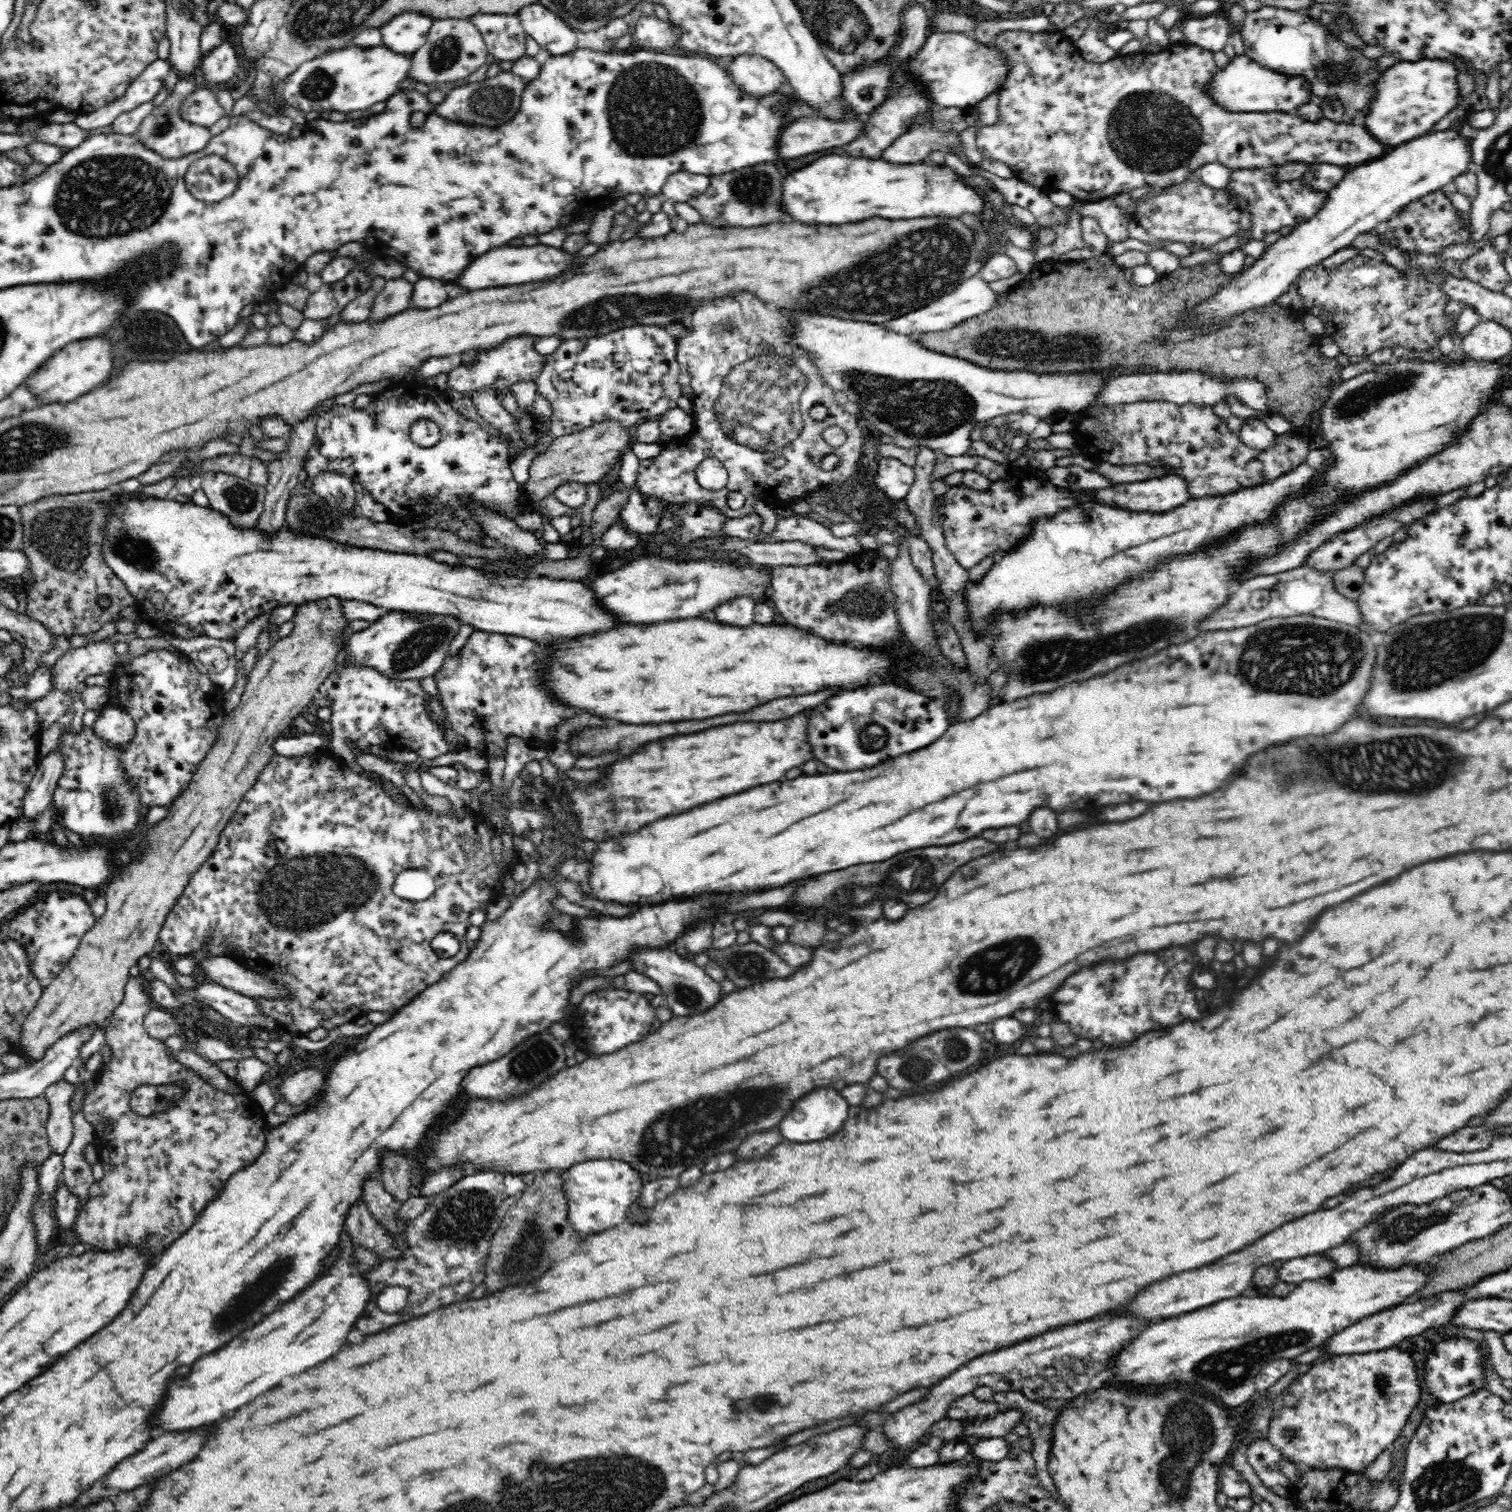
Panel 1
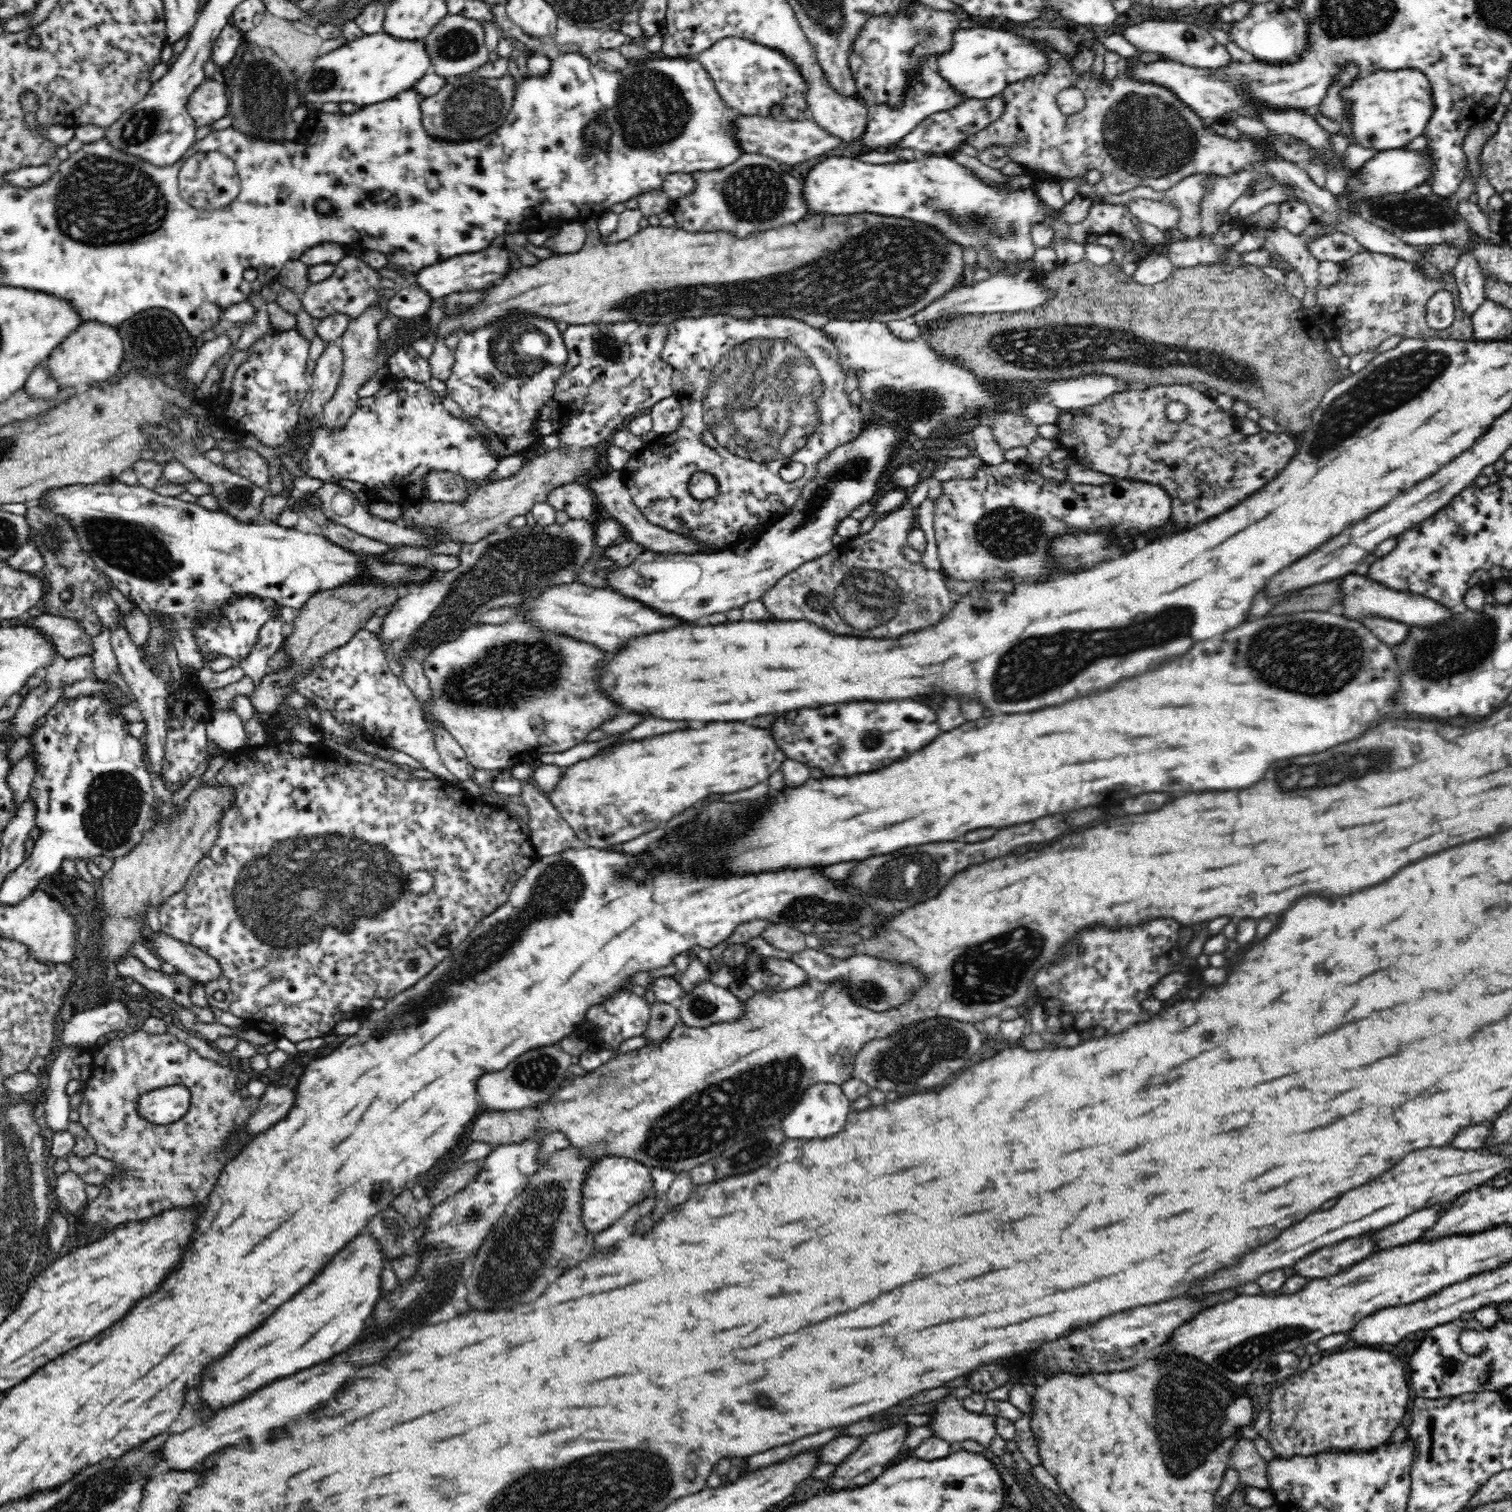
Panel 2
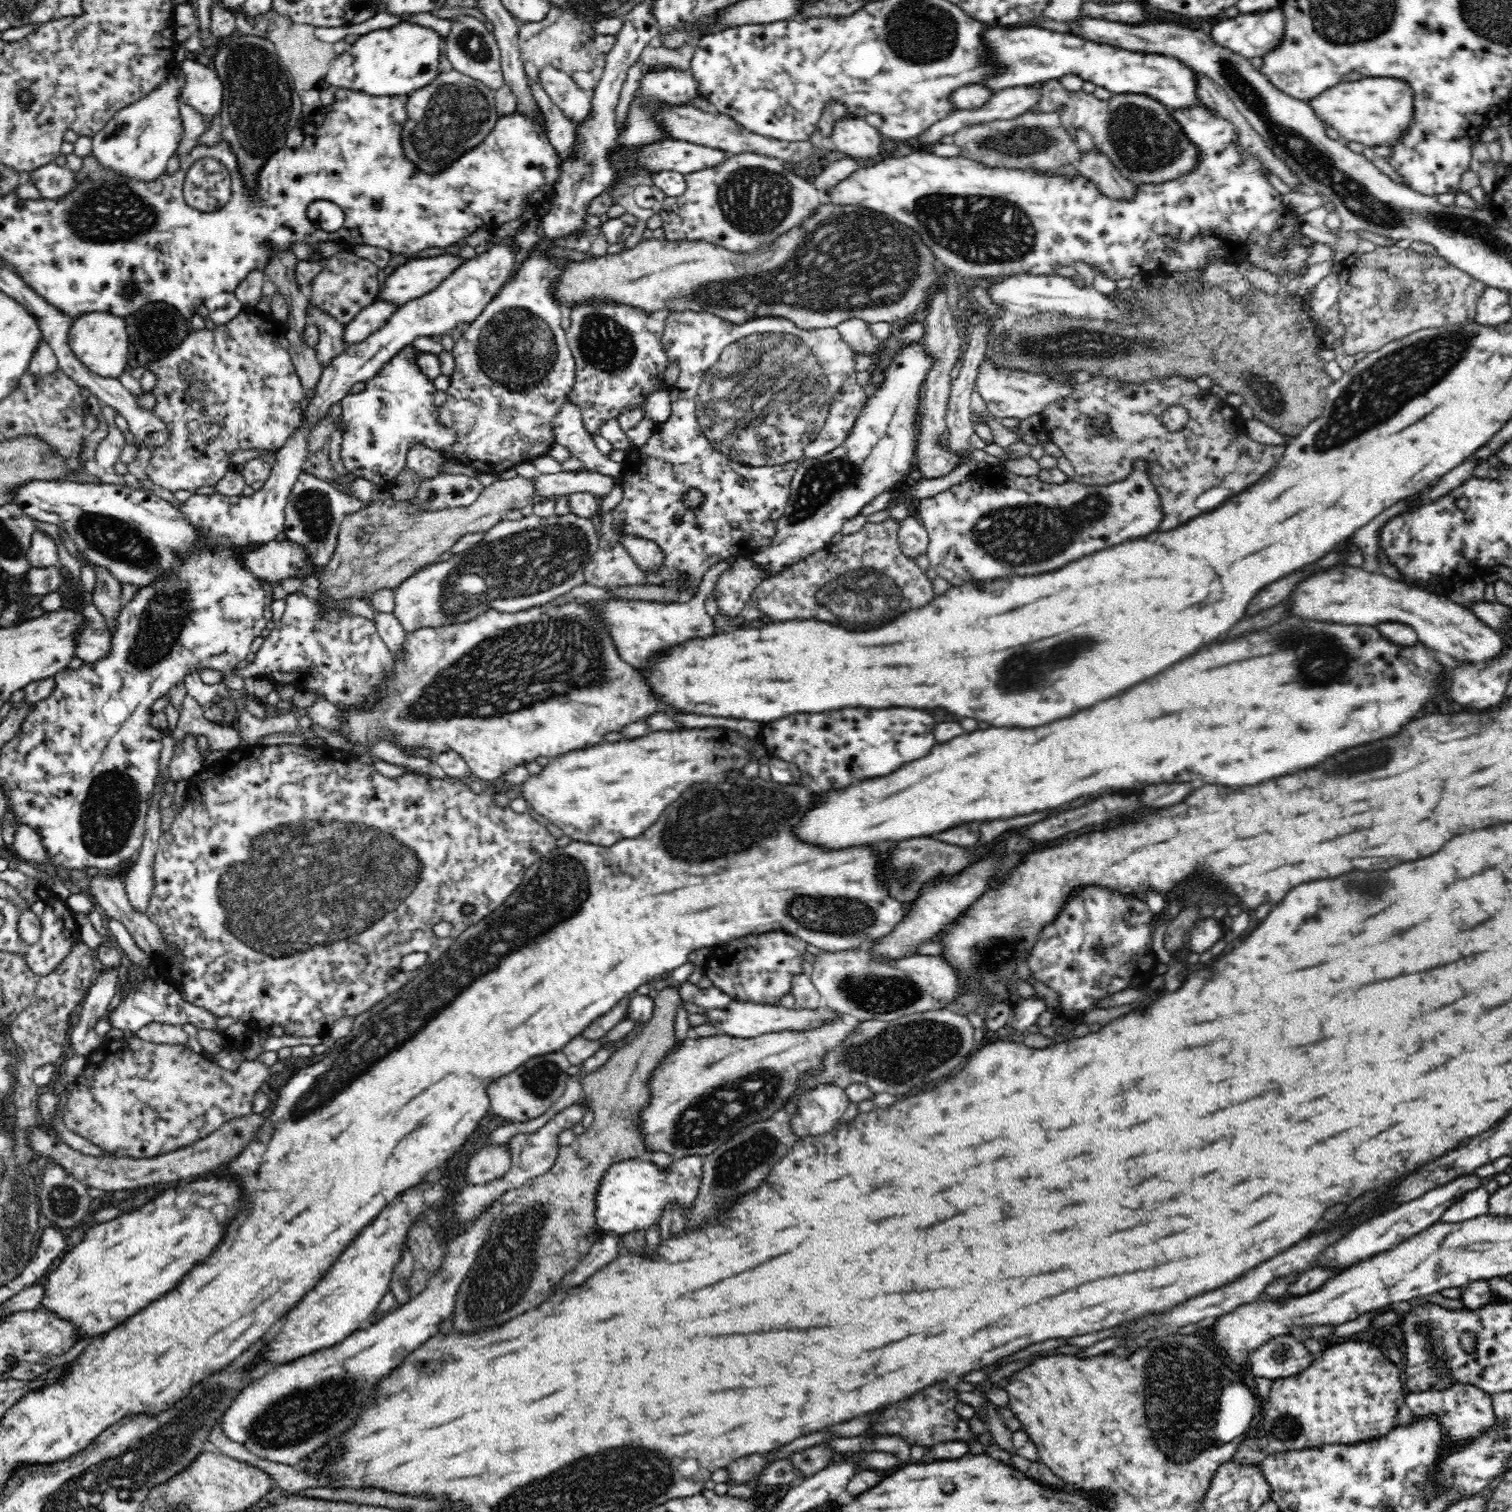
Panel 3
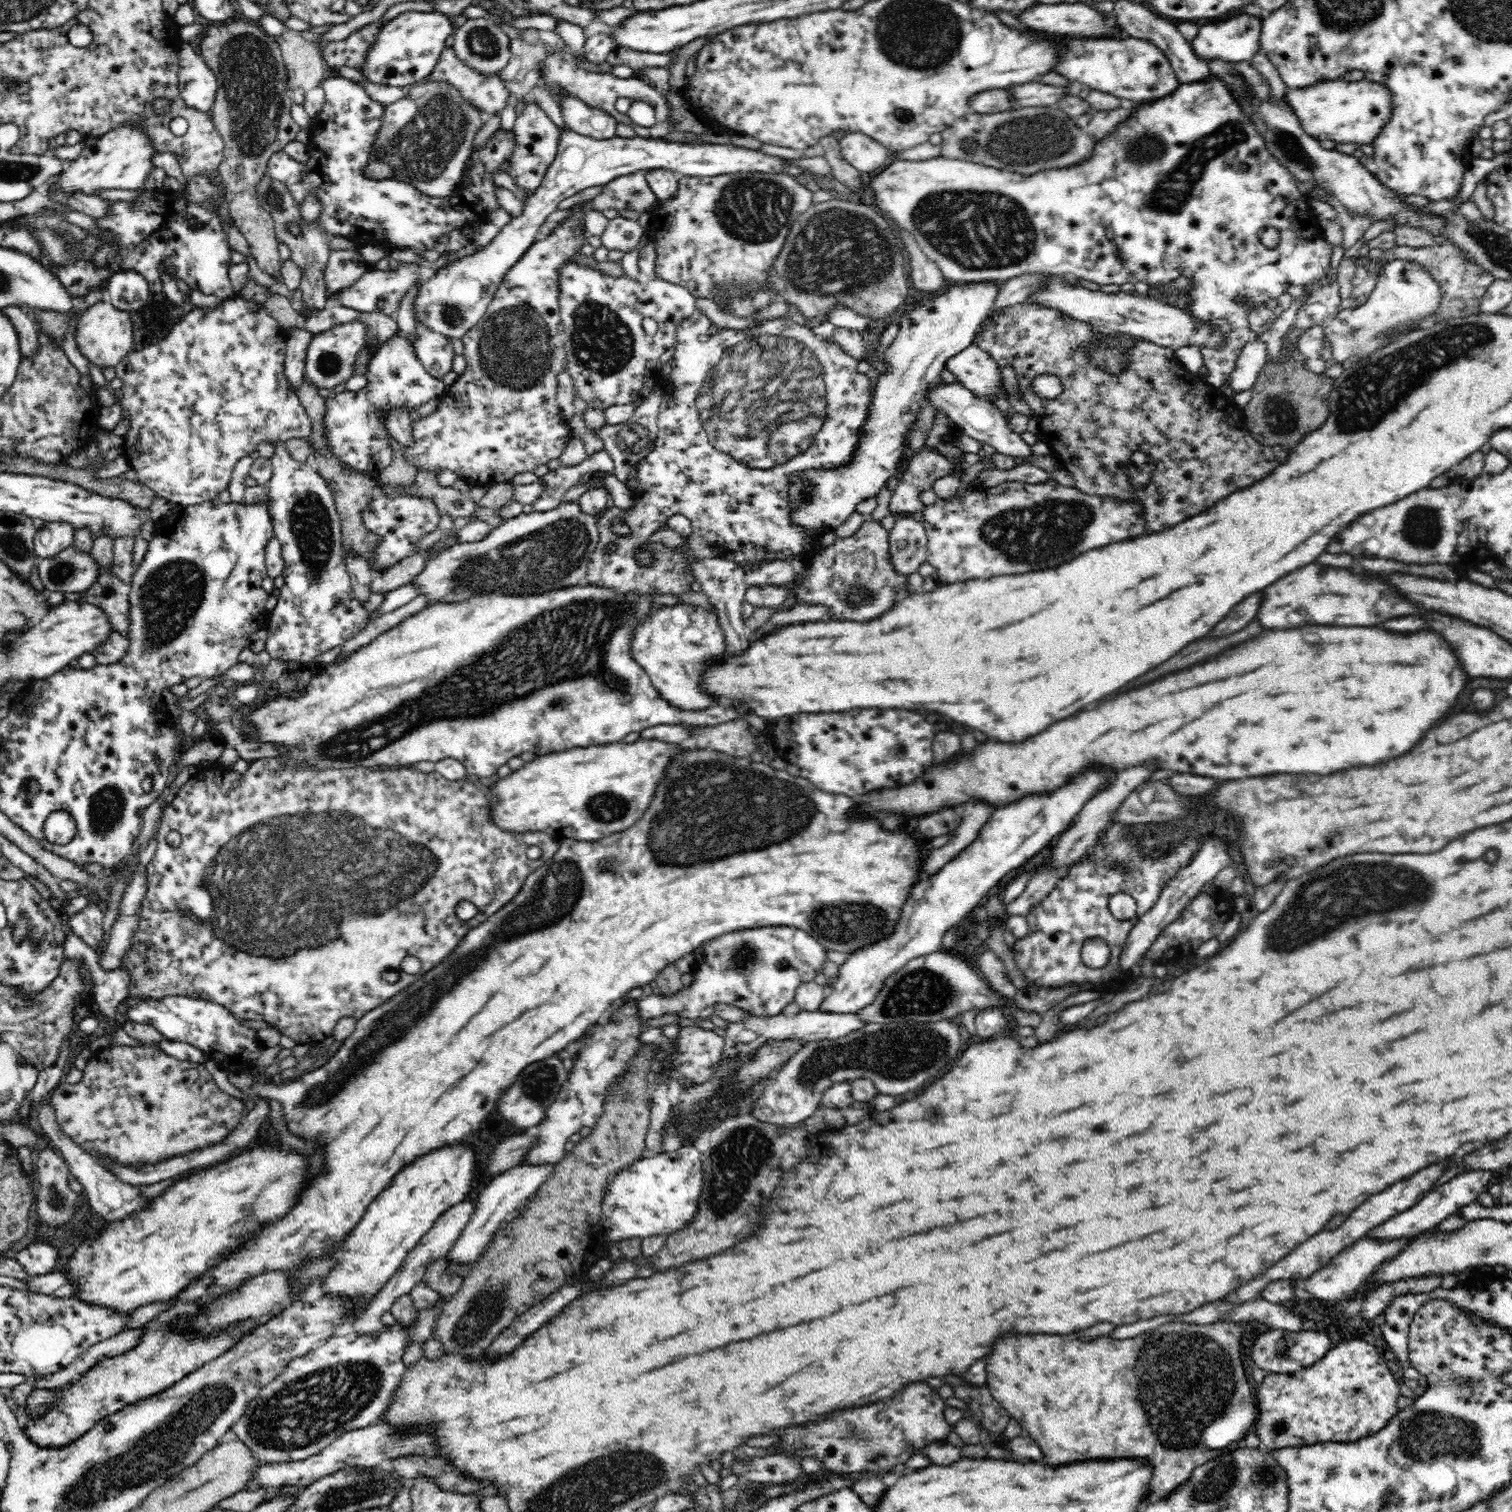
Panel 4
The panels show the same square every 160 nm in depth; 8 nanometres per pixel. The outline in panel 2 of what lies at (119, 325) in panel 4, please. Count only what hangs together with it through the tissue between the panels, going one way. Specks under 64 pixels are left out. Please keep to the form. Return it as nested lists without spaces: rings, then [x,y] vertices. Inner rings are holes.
[[[98,321],[80,322],[77,330],[74,330],[67,338],[64,338],[60,345],[52,350],[46,363],[47,369],[52,373],[59,386],[76,386],[76,384],[92,384],[112,379],[119,371],[123,363],[124,344],[116,326],[110,326]]]

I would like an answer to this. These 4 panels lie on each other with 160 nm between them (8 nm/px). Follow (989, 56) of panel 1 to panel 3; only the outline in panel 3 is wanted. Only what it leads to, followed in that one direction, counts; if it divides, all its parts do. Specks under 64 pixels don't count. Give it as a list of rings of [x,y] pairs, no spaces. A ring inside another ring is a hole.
[[[1038,25],[992,27],[983,34],[983,40],[991,52],[991,60],[999,66],[1005,66],[1001,73],[991,76],[985,82],[994,91],[1008,86],[1056,81],[1072,74],[1083,81],[1092,82],[1096,87],[1105,88],[1112,95],[1142,94],[1169,109],[1188,108],[1199,100],[1194,90],[1196,77],[1192,69],[1172,56],[1124,50],[1092,42],[1070,32],[1061,33]]]

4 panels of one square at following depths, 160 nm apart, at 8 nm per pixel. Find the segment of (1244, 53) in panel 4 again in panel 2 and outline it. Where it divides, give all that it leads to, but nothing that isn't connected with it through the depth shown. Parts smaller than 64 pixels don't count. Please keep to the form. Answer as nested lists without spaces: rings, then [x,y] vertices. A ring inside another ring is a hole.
[[[1273,2],[1254,5],[1248,16],[1224,26],[1224,29],[1228,34],[1228,40],[1252,54],[1258,61],[1275,62],[1276,64],[1294,62],[1302,56],[1302,50],[1308,44],[1306,23],[1298,11],[1286,6],[1277,7]]]

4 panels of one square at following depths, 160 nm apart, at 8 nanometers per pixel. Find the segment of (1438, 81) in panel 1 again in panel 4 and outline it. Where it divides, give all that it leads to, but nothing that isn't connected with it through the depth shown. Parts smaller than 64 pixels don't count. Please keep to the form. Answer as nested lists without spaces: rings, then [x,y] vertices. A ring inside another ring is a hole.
[[[1342,78],[1324,80],[1304,88],[1289,89],[1281,100],[1298,117],[1304,133],[1319,141],[1332,140],[1336,144],[1370,145],[1392,116],[1392,101],[1386,87],[1365,78],[1355,82],[1346,82]]]

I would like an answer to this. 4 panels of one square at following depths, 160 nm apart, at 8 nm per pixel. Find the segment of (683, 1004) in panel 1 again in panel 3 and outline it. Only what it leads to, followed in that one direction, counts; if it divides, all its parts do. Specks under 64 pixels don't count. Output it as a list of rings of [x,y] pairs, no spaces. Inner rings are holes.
[[[730,1001],[728,1008],[708,1009],[707,1016],[713,1022],[713,1025],[724,1035],[734,1038],[756,1038],[757,1036],[768,1034],[768,1032],[784,1032],[784,1031],[811,1031],[822,1025],[833,1023],[840,1019],[841,1013],[828,1007],[820,1006],[815,1009],[787,1008],[782,1005],[764,1005],[755,1002],[746,1001]]]

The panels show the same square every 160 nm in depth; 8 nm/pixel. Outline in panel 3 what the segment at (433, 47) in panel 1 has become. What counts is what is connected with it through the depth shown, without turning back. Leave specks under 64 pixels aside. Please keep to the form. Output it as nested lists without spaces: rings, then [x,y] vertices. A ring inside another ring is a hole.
[[[460,15],[455,18],[451,29],[447,33],[446,56],[452,62],[453,69],[484,83],[492,90],[505,85],[501,63],[501,50],[493,31],[488,30],[485,22],[477,17]]]

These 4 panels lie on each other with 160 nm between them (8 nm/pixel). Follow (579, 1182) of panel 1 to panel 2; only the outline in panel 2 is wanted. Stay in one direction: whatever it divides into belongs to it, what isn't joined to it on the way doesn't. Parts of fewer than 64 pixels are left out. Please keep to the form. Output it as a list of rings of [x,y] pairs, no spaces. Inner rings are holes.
[[[604,1157],[588,1172],[584,1181],[584,1198],[582,1198],[582,1223],[584,1227],[596,1234],[611,1228],[621,1216],[636,1206],[636,1202],[646,1200],[653,1194],[651,1168],[646,1164],[625,1157]]]

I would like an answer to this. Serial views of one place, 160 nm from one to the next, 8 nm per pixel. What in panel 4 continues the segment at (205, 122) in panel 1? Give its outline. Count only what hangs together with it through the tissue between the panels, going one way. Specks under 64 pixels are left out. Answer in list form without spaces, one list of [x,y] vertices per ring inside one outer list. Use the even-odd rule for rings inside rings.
[[[183,42],[180,47],[178,76],[178,89],[184,103],[196,110],[210,112],[218,83],[212,69],[190,43]]]

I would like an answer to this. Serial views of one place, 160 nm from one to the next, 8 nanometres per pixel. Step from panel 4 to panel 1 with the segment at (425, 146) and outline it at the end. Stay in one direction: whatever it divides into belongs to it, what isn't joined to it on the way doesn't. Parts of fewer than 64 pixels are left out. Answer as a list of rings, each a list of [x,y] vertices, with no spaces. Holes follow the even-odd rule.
[[[502,70],[494,77],[486,76],[481,81],[452,88],[441,102],[432,105],[431,110],[448,121],[468,126],[497,127],[510,122],[516,114],[525,84],[528,84],[527,79],[523,79],[512,71]]]

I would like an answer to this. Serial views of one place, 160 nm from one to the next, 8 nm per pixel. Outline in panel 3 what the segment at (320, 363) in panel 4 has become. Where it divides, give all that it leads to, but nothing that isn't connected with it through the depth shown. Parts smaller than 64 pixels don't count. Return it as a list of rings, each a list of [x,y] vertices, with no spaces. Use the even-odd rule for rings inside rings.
[[[375,301],[370,306],[363,308],[344,325],[343,342],[348,345],[348,348],[364,342],[368,336],[382,328],[397,309],[386,301]]]

